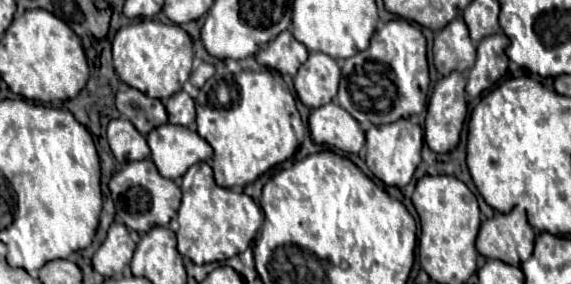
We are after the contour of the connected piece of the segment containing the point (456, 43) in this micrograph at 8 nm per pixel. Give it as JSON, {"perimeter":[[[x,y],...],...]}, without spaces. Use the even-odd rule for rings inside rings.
{"perimeter":[[[464,19],[450,21],[434,37],[434,65],[438,73],[450,75],[452,71],[470,69],[476,61],[476,45],[468,37],[468,27]]]}

